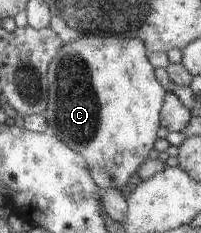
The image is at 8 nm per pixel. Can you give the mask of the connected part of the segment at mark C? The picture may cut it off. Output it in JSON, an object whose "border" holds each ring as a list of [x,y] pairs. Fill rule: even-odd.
{"border":[[[81,34],[72,42],[63,43],[47,68],[48,98],[42,113],[47,131],[84,156],[88,171],[101,191],[107,188],[125,190],[157,138],[159,110],[166,91],[153,76],[146,49],[139,38]]]}

